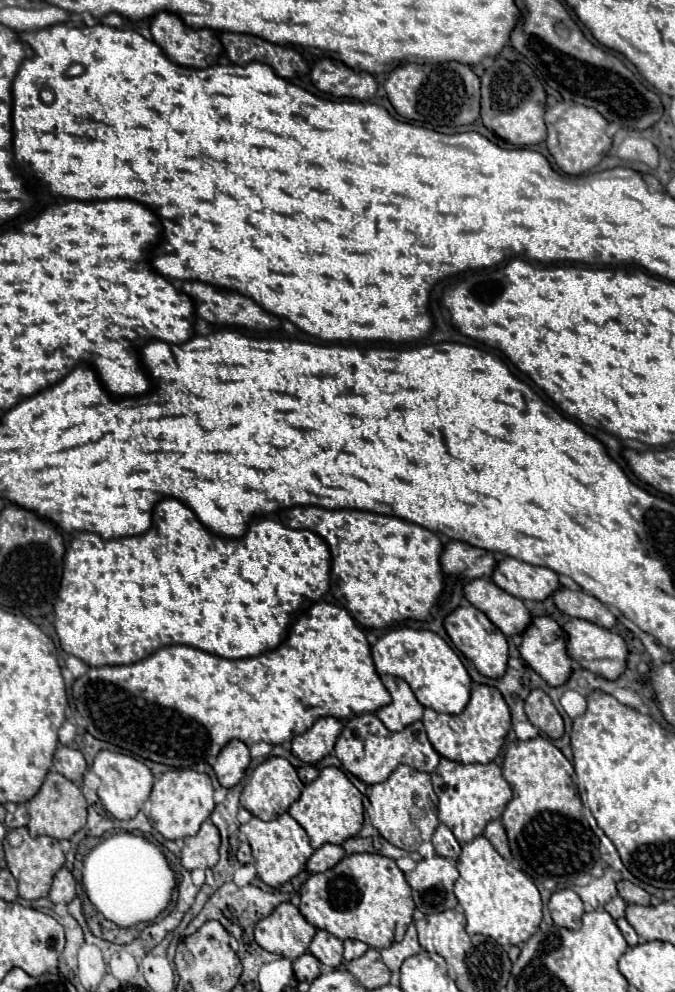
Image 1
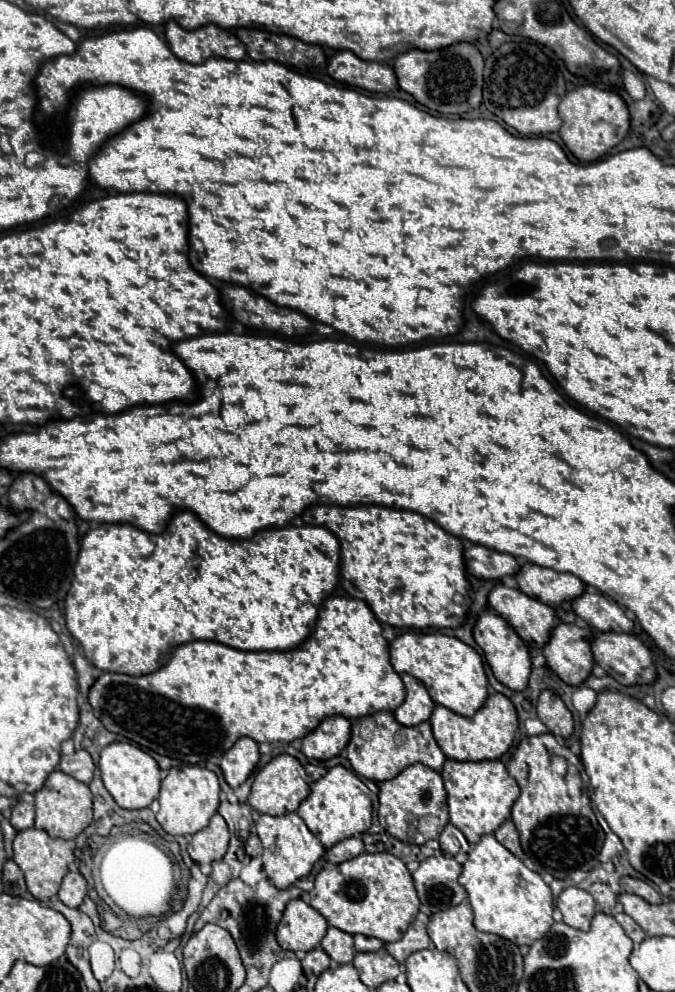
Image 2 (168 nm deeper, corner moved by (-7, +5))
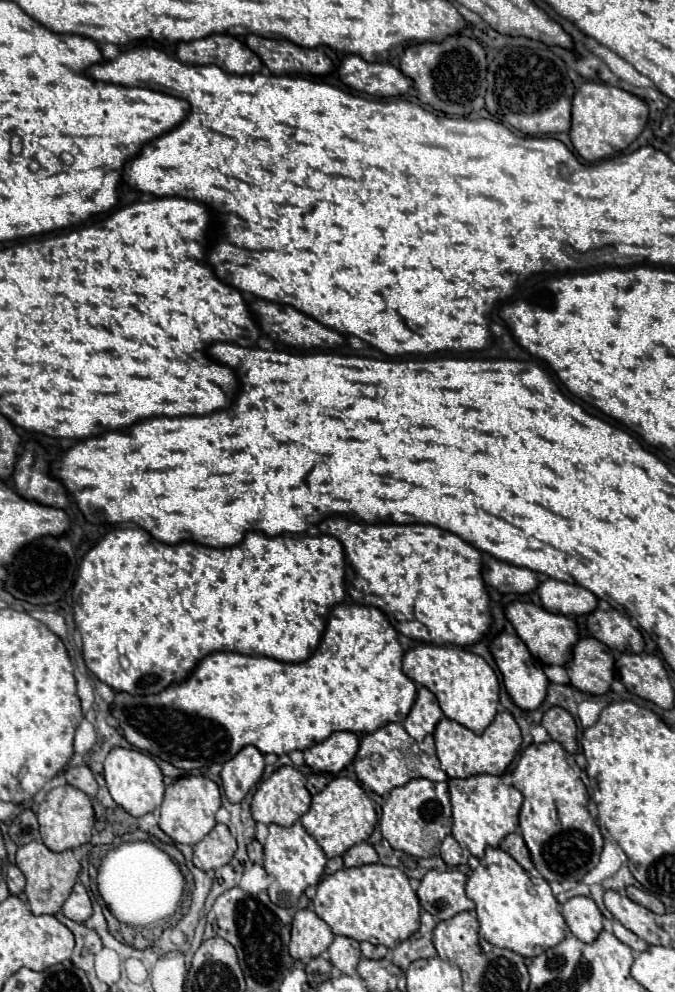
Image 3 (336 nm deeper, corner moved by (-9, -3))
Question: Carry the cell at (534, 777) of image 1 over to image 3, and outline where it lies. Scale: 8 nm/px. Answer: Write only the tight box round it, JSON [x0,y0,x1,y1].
[513,740,603,882]

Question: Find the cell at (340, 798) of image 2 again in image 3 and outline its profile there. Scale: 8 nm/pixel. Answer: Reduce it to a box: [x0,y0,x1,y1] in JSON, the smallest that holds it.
[301,776,377,858]

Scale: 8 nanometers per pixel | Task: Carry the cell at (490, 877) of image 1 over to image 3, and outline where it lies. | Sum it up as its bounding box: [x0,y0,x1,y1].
[465,848,567,958]

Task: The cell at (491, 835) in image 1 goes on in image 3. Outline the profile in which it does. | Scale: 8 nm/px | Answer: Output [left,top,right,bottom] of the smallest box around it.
[501,832,535,872]

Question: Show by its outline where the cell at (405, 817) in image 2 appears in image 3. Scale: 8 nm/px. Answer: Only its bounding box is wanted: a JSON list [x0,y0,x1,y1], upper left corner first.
[381,778,451,858]

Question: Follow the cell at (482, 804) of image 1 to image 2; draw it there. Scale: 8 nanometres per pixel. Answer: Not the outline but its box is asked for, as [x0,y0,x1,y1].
[441,760,519,844]

